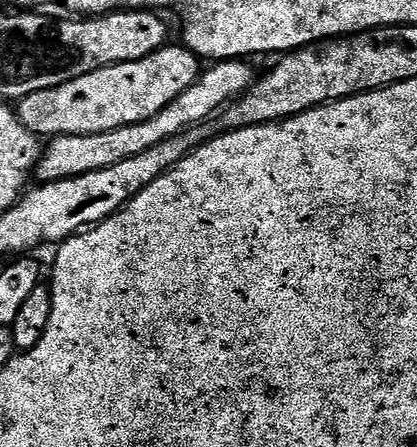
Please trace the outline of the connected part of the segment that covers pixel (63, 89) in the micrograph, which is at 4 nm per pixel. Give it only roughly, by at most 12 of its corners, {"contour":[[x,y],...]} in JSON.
{"contour":[[182,44],[18,99],[40,139],[157,116],[198,81]]}

